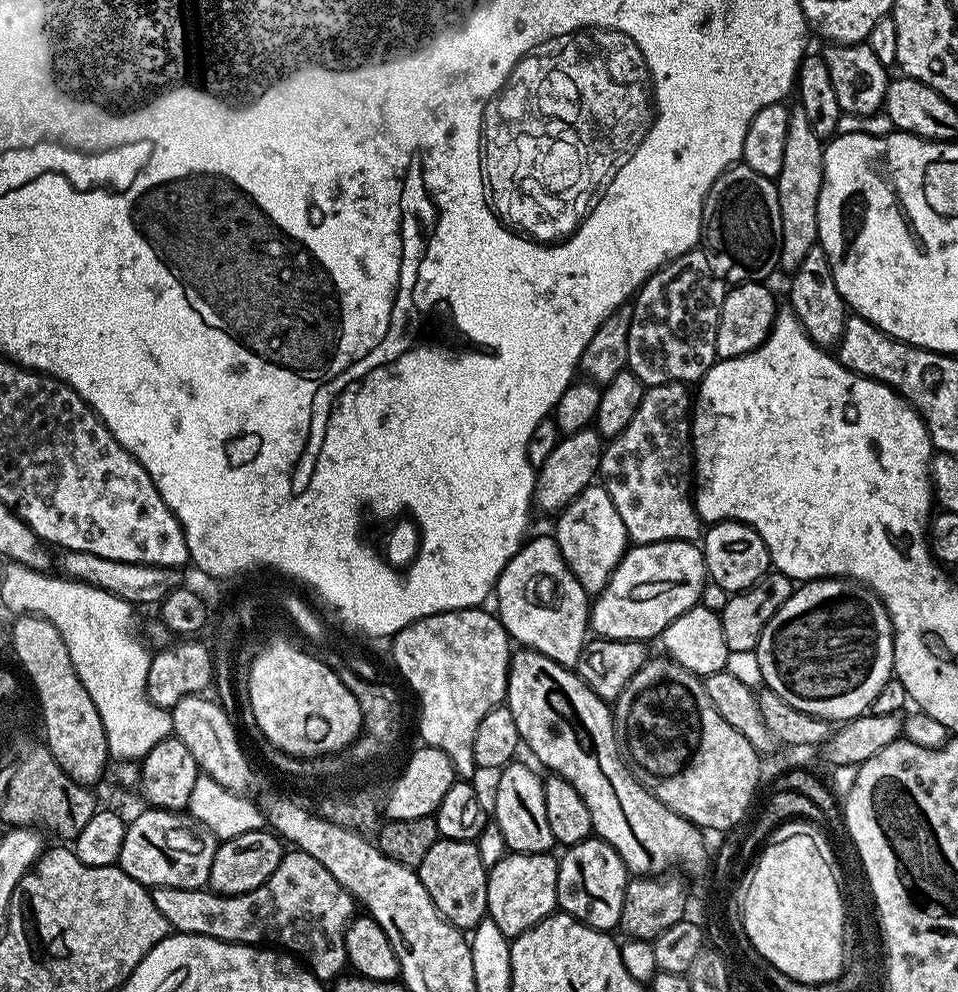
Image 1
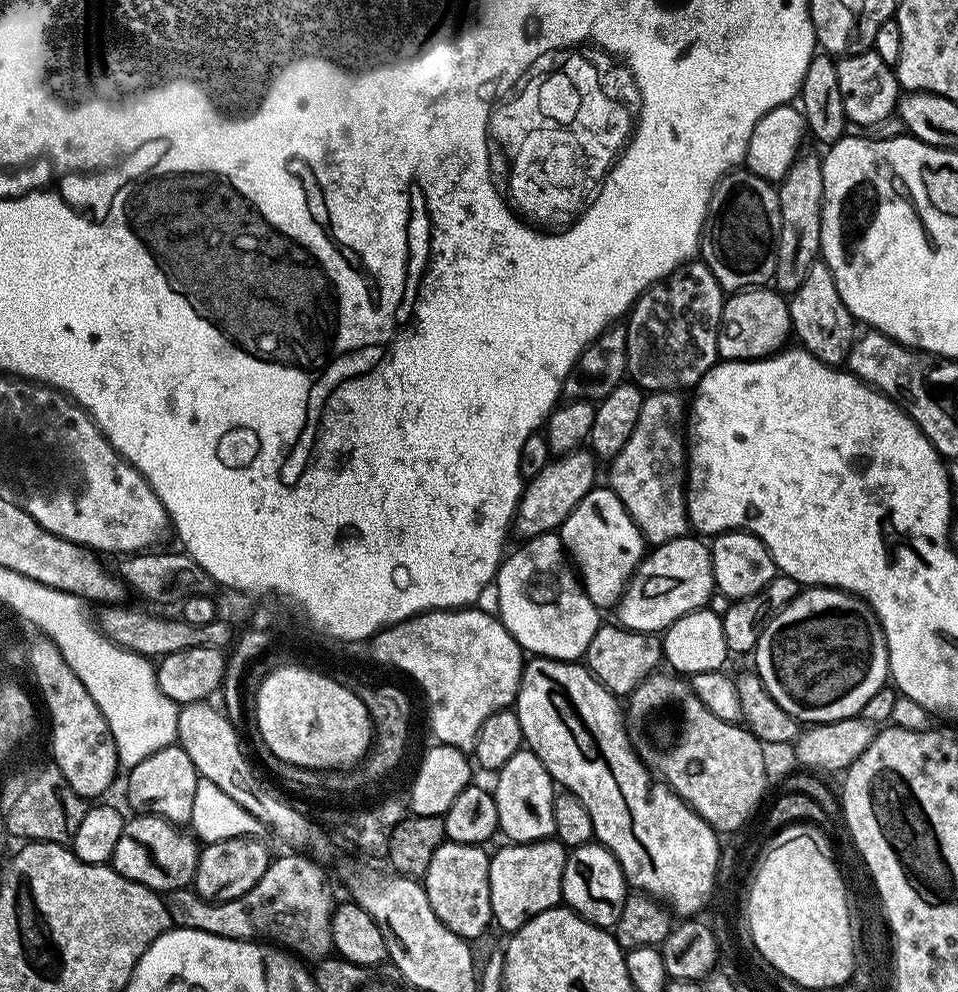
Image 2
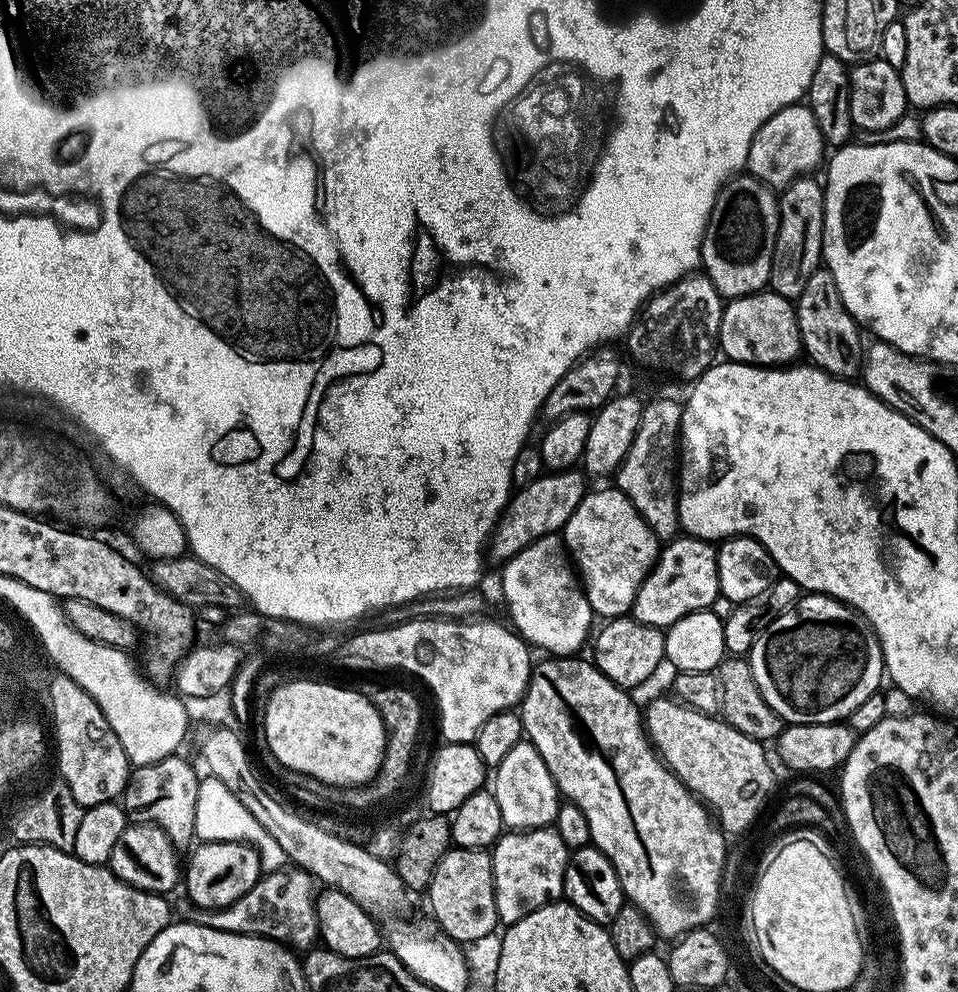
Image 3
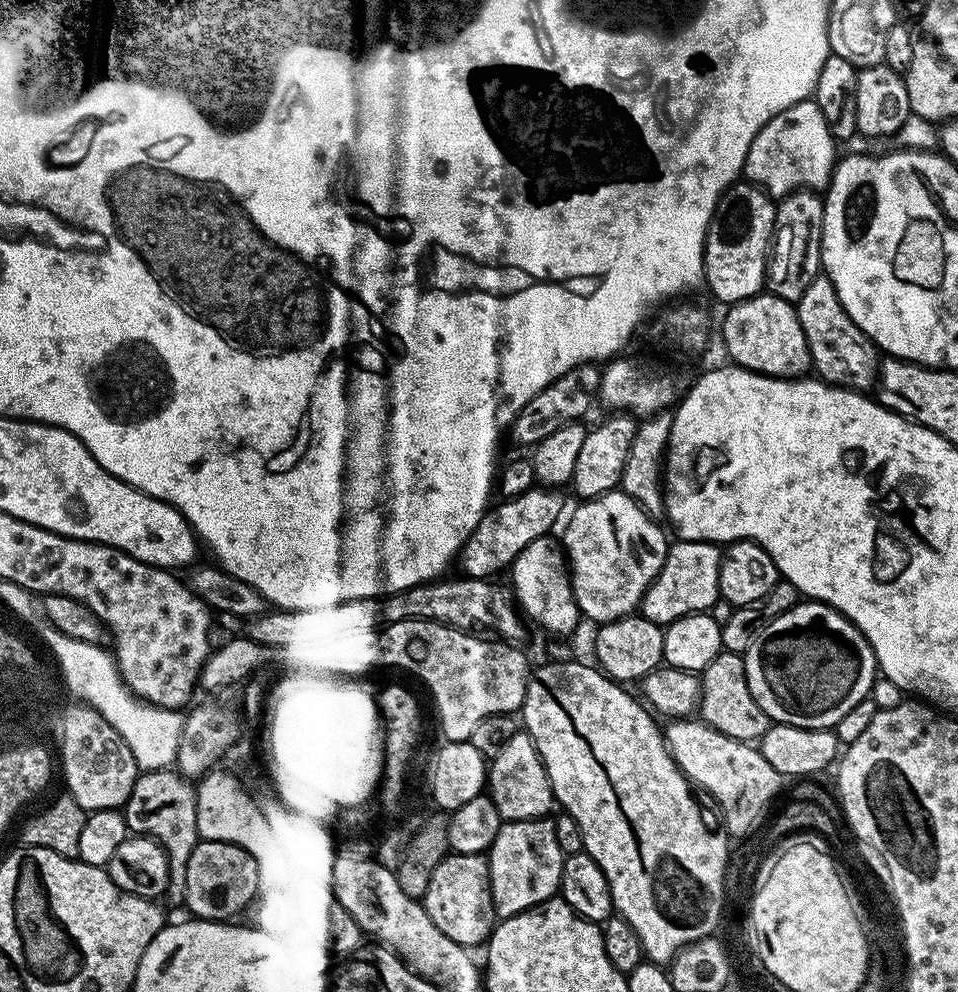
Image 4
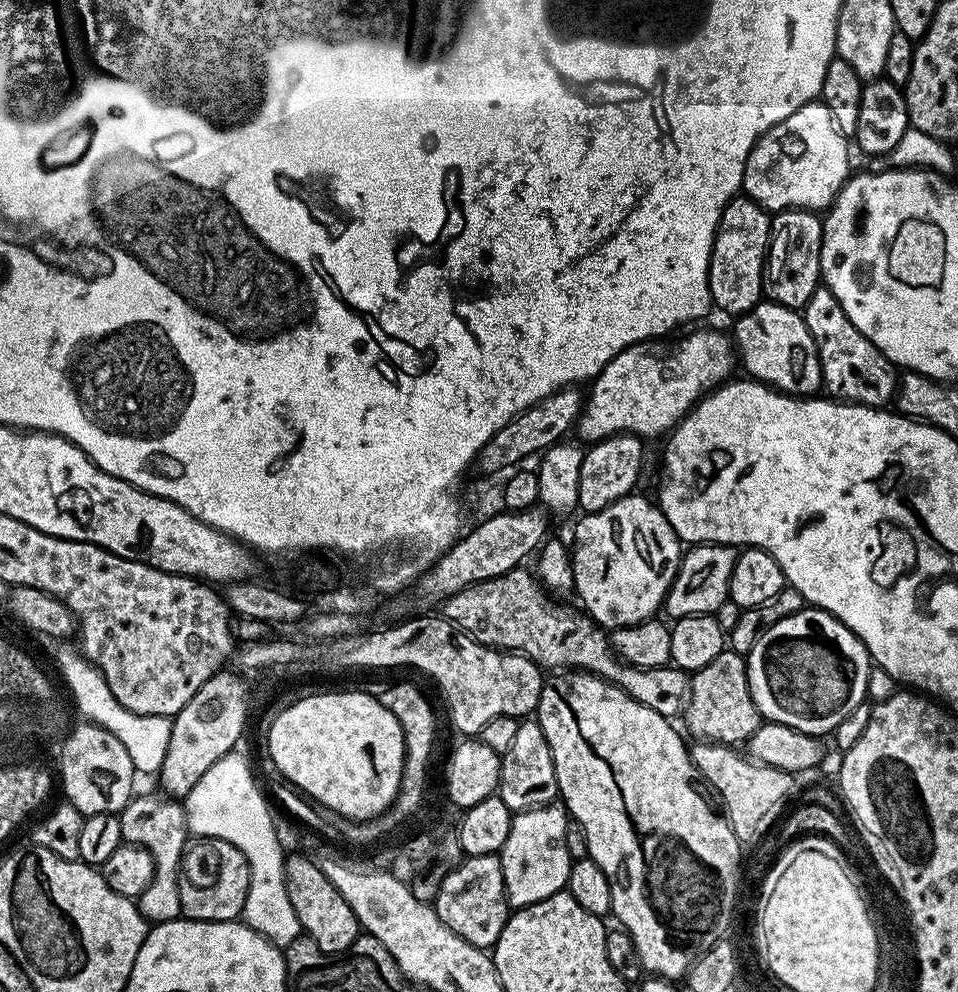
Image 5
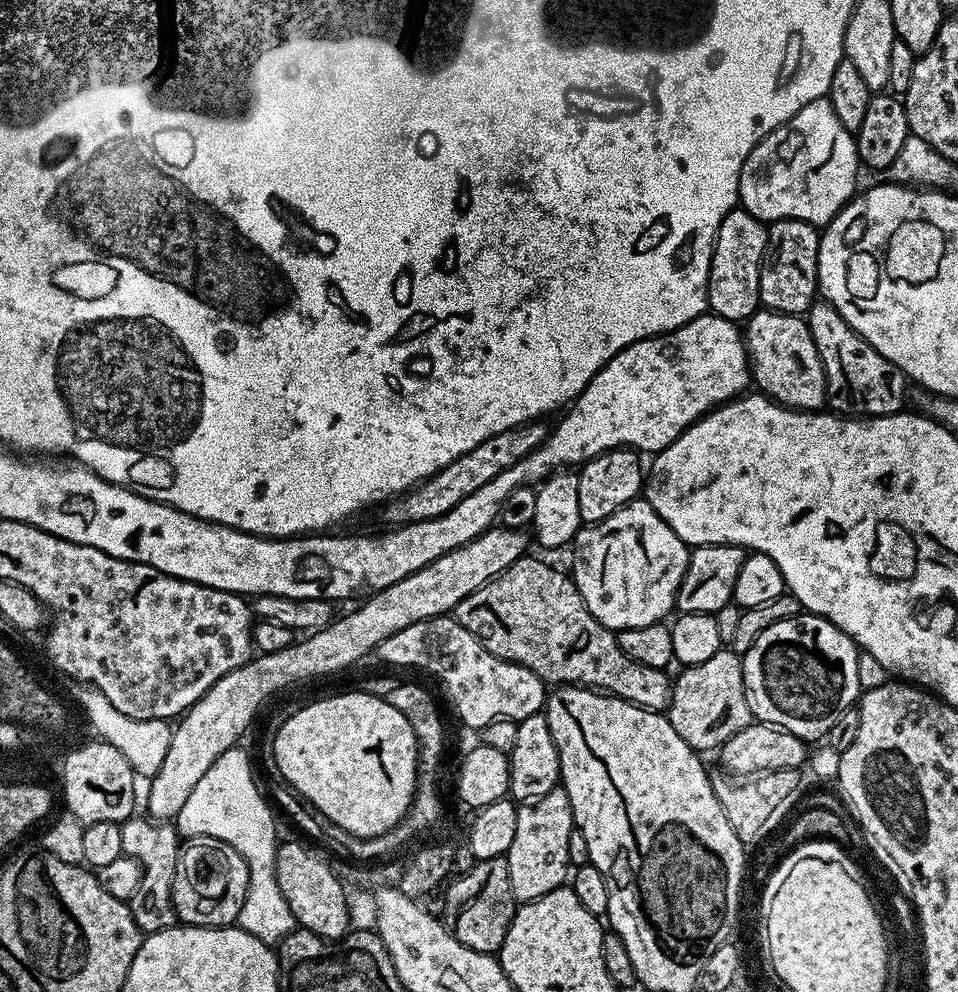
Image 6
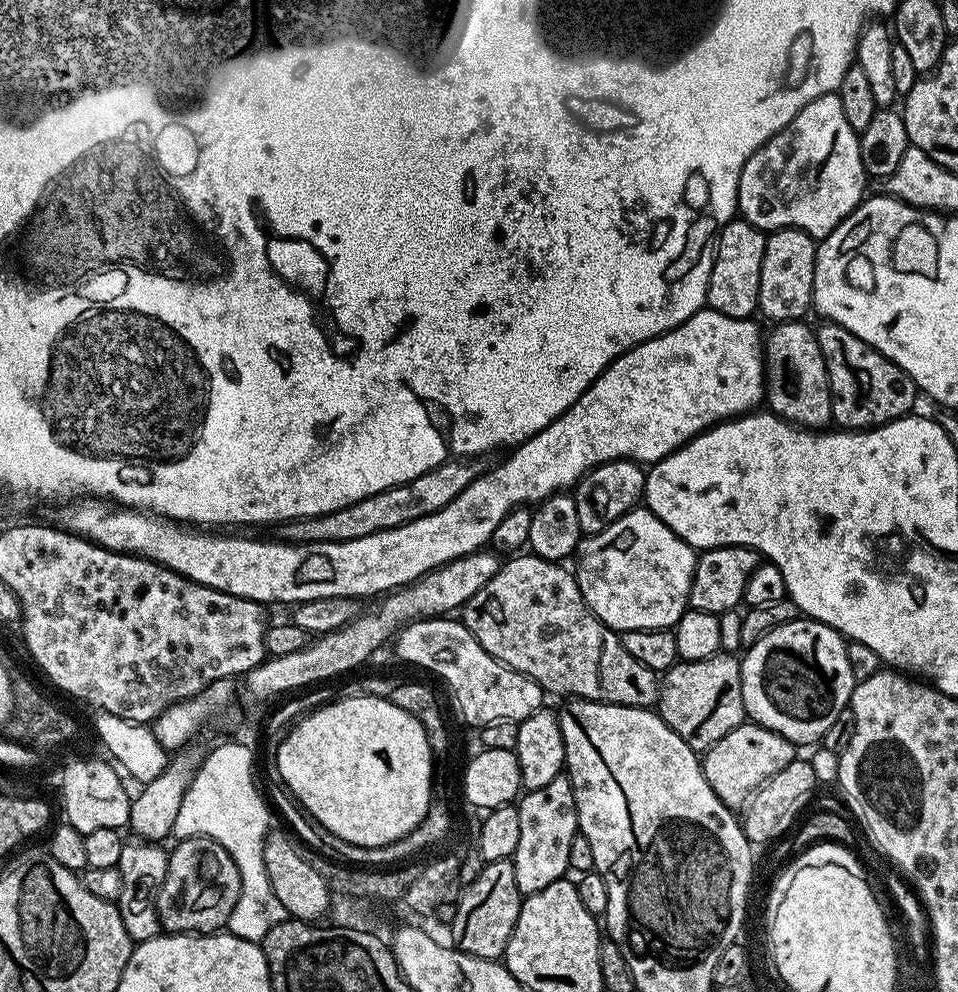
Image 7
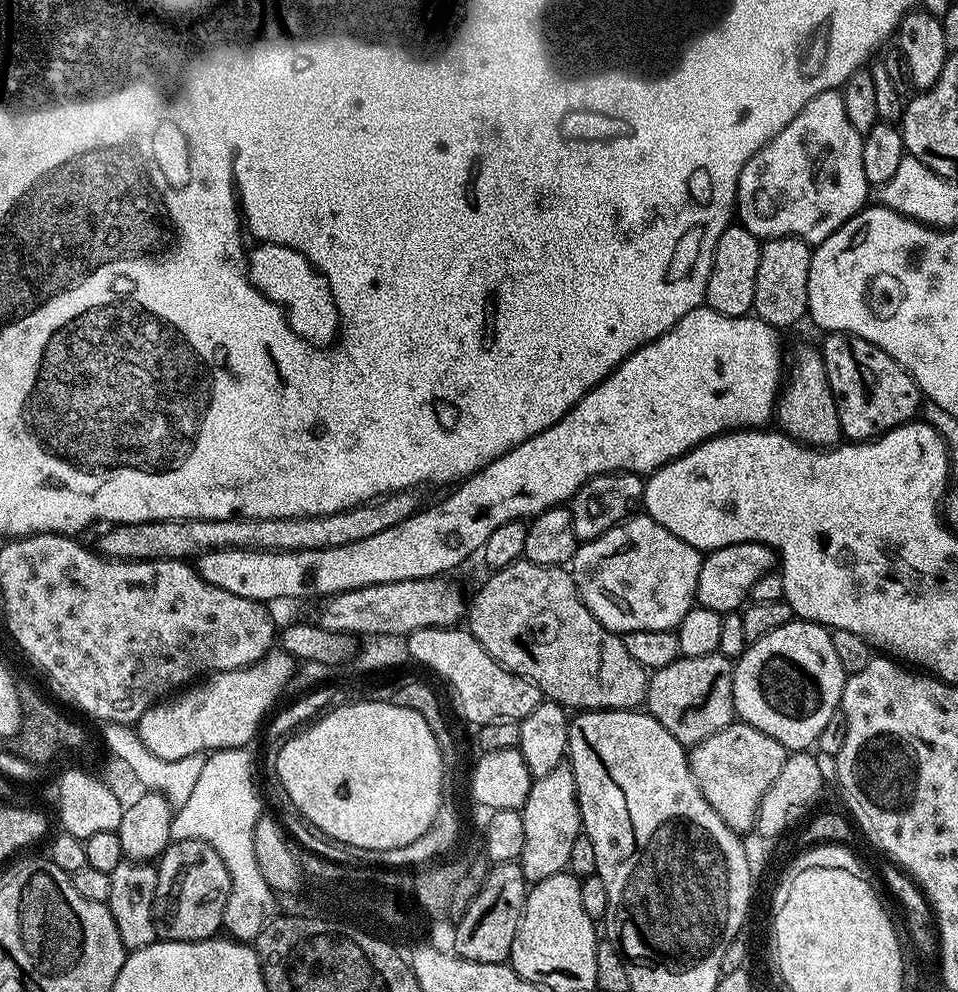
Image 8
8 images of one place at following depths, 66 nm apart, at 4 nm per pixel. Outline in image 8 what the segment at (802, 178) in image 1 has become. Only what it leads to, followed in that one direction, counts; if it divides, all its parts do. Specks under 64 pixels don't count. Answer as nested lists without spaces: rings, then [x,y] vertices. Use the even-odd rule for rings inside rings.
[[[774,236],[760,245],[758,278],[754,282],[752,312],[757,320],[764,320],[777,330],[785,330],[791,324],[808,316],[808,283],[813,249],[797,236]]]

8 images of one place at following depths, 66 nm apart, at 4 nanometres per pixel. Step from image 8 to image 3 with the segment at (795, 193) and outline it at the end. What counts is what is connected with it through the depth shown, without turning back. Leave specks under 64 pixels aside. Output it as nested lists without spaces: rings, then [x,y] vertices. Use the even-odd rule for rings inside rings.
[[[797,102],[778,110],[754,134],[754,142],[750,142],[747,171],[757,180],[773,190],[783,190],[795,180],[807,177],[825,159],[826,145],[818,130],[818,122],[814,122],[814,114],[807,103]]]

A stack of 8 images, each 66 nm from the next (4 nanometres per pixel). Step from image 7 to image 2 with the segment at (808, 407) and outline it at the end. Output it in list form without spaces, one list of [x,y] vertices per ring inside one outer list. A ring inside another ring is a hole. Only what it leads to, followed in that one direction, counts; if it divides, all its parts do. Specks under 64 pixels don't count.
[[[768,286],[745,288],[724,301],[716,350],[724,360],[763,360],[781,351],[792,335],[788,300]]]

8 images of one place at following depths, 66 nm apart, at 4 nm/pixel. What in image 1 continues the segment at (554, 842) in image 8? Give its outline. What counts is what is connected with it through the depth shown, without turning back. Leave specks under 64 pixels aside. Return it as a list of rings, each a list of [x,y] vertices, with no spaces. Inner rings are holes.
[[[508,852],[496,865],[488,869],[487,917],[494,920],[502,934],[515,938],[557,911],[557,894],[558,860],[555,855],[547,852]]]

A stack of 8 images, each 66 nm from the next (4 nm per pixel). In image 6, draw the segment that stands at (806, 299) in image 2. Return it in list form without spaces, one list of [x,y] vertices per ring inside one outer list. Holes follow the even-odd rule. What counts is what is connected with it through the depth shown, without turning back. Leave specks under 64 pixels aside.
[[[827,302],[813,303],[806,313],[808,329],[822,358],[824,377],[828,387],[827,407],[833,413],[849,418],[892,416],[905,407],[910,381],[903,370],[894,366],[870,342],[866,342],[847,324]]]

